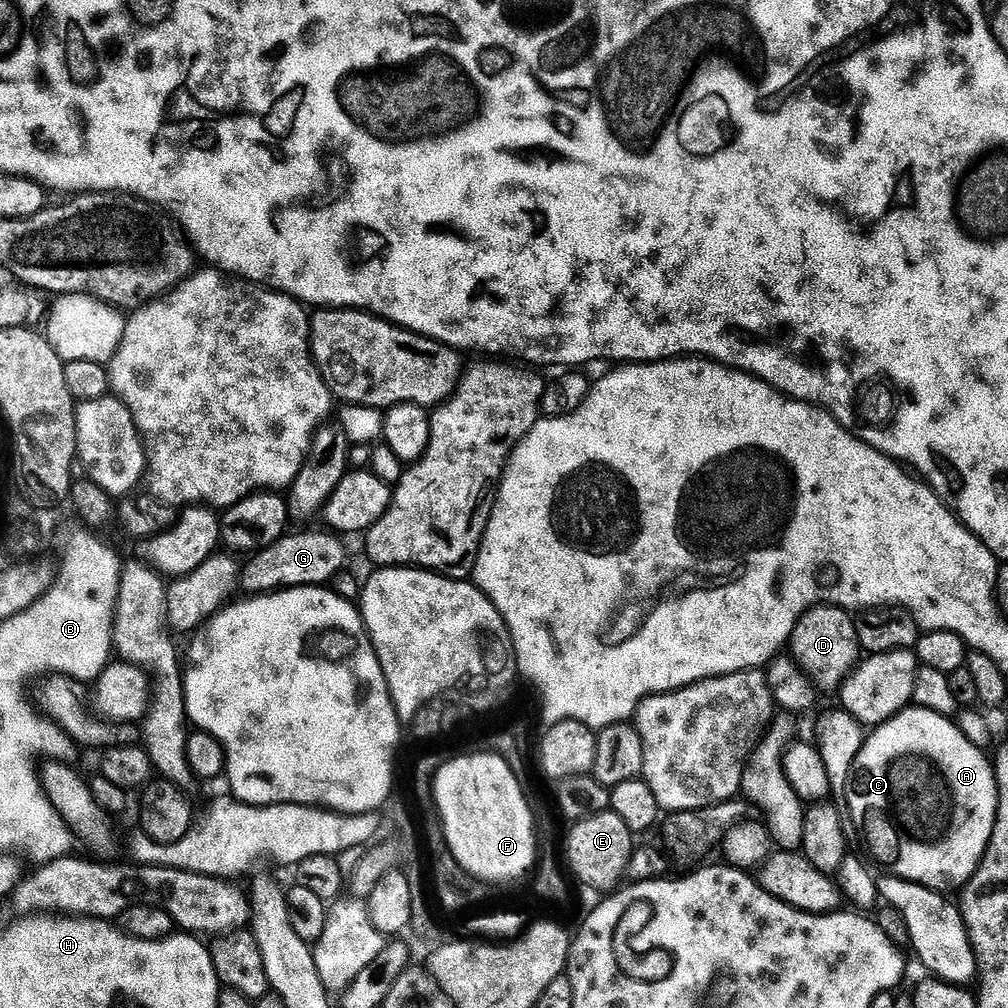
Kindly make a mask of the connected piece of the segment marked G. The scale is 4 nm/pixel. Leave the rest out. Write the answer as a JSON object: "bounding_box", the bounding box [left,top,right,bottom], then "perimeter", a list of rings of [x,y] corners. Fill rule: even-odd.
{"bounding_box":[242,531,348,594],"perimeter":[[[289,531],[278,542],[260,549],[242,570],[242,588],[248,594],[275,592],[281,588],[315,588],[335,581],[345,571],[348,552],[339,535],[331,531]],[[340,539],[340,540],[339,540]],[[328,580],[328,581],[327,581]]]}

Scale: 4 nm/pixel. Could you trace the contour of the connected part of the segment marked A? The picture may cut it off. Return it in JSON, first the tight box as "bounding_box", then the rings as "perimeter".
{"bounding_box":[863,706,1000,894],"perimeter":[[[909,706],[904,711],[899,712],[894,718],[890,718],[884,724],[877,724],[871,729],[872,732],[863,741],[867,746],[866,758],[870,760],[870,752],[874,756],[886,756],[884,760],[888,762],[892,758],[900,758],[900,872],[897,874],[898,878],[909,880],[915,884],[921,884],[927,888],[933,888],[935,892],[942,892],[945,894],[952,894],[952,891],[963,889],[964,885],[968,883],[968,879],[976,873],[978,866],[982,862],[984,852],[988,848],[988,843],[992,837],[994,830],[994,822],[996,821],[996,811],[1000,803],[998,802],[998,790],[996,789],[996,770],[991,759],[986,757],[985,749],[974,746],[973,742],[967,740],[959,725],[953,722],[949,717],[939,716],[925,708],[918,708]]]}

